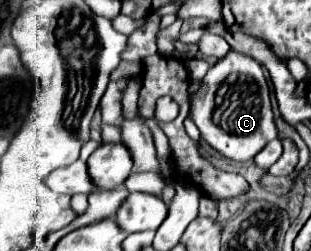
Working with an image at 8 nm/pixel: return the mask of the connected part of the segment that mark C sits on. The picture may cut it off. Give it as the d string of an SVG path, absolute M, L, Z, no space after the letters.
M230 50L214 66L210 66L198 90L192 92L190 118L198 126L202 140L206 140L216 152L236 162L252 160L260 148L278 138L262 64L236 50Z

